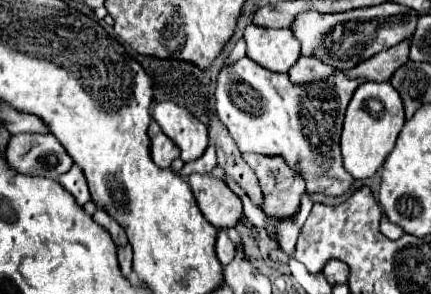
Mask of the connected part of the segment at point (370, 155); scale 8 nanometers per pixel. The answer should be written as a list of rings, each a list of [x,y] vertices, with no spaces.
[[[364,82],[356,88],[344,116],[340,136],[340,150],[346,172],[356,180],[366,180],[376,174],[386,156],[392,152],[394,142],[404,124],[404,108],[398,92],[388,82]]]

